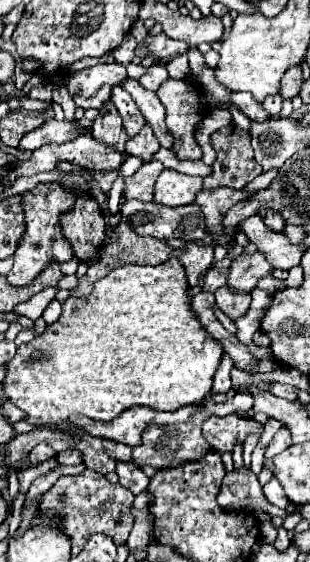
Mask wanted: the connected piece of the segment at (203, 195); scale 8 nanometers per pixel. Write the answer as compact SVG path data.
M219 186L213 190L203 188L197 194L197 204L201 206L205 218L207 218L207 232L211 234L221 234L223 226L221 226L221 216L223 212L227 212L233 204L237 204L239 200L247 198L247 194L243 190L235 190L229 186Z

